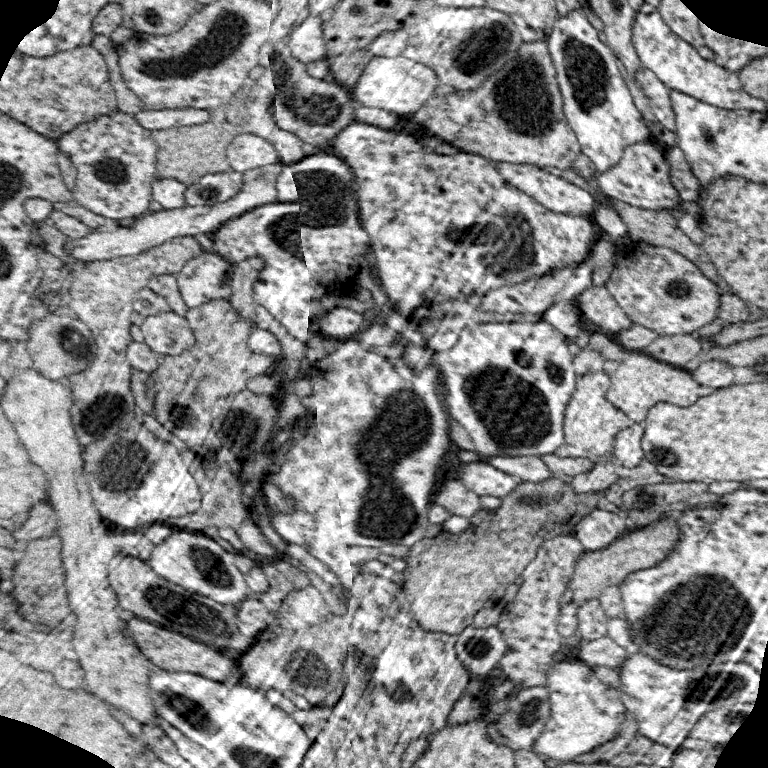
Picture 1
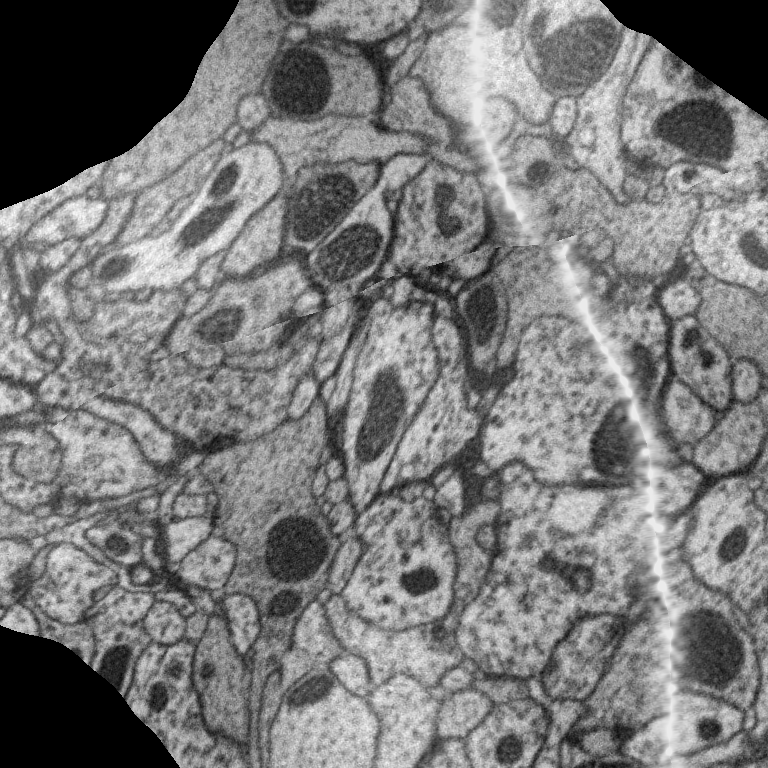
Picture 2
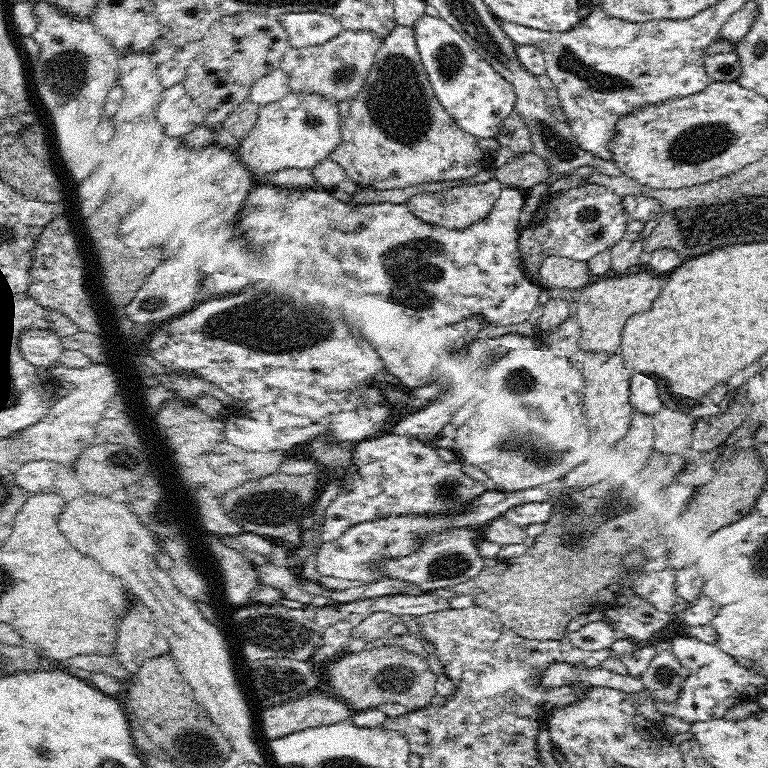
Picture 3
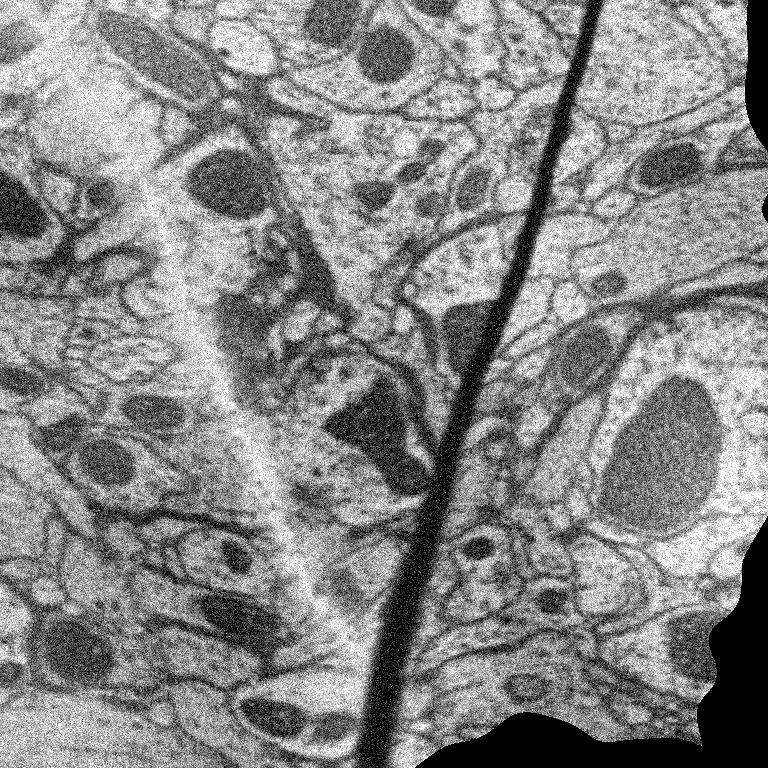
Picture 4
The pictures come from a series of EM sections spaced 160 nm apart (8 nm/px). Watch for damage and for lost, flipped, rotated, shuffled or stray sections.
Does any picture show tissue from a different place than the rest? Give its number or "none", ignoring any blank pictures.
none

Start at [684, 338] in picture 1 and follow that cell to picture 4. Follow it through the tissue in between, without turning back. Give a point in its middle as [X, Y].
[563, 198]

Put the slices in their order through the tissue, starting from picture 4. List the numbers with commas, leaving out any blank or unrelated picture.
4, 1, 3, 2

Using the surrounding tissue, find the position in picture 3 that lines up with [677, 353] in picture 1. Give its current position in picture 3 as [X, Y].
[621, 270]

